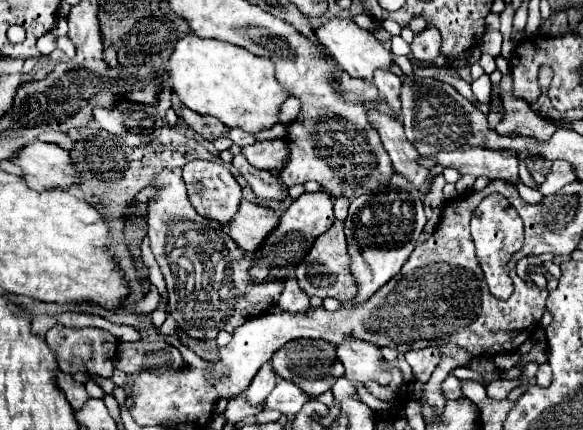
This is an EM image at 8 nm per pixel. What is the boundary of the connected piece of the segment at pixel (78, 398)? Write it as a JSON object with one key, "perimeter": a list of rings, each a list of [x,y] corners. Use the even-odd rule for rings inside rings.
{"perimeter":[[[56,372],[56,382],[58,382],[58,388],[66,394],[68,402],[72,404],[72,408],[76,410],[76,406],[82,406],[86,400],[88,400],[88,394],[84,390],[84,384],[76,382],[72,378],[72,374],[64,374],[64,372]]]}

